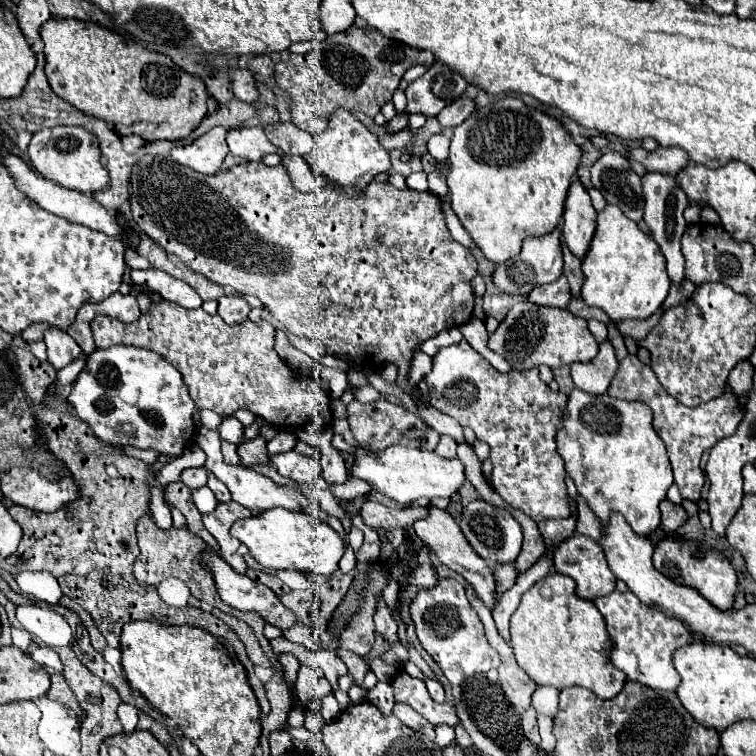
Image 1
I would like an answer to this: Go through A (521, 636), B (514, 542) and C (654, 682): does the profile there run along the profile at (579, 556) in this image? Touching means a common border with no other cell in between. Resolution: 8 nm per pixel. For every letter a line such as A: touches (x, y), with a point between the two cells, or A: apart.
A: touches (576, 585)
B: apart
C: touches (603, 595)

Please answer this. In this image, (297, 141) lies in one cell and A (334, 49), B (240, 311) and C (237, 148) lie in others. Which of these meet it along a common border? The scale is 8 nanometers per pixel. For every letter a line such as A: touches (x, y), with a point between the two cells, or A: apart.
A: touches (302, 129)
B: apart
C: touches (272, 143)

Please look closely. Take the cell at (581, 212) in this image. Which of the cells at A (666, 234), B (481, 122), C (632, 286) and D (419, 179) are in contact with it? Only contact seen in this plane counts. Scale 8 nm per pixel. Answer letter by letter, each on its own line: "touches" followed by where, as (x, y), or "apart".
A: apart
B: touches (565, 201)
C: touches (592, 236)
D: apart

